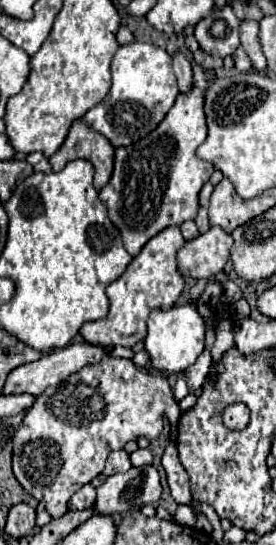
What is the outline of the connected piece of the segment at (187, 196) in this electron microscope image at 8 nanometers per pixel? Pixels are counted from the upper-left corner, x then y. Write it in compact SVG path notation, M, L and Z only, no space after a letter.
M194 62L192 68L194 88L176 98L174 106L152 134L114 152L114 174L98 192L102 204L108 208L108 218L118 226L124 248L132 256L136 256L142 246L164 228L180 226L182 222L196 218L198 192L214 172L210 162L204 162L194 154L208 134L202 104L204 90L212 78L202 72L200 64Z

